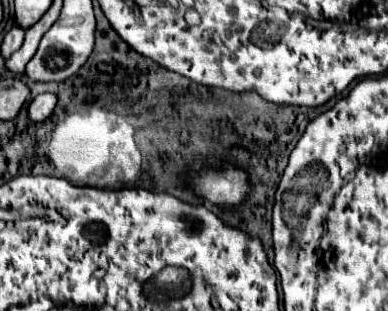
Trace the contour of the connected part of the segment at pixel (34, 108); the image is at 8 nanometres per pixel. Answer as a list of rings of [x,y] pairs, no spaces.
[[[42,93],[30,101],[28,119],[30,121],[44,121],[46,117],[52,115],[54,107],[56,107],[56,95],[54,93]]]

